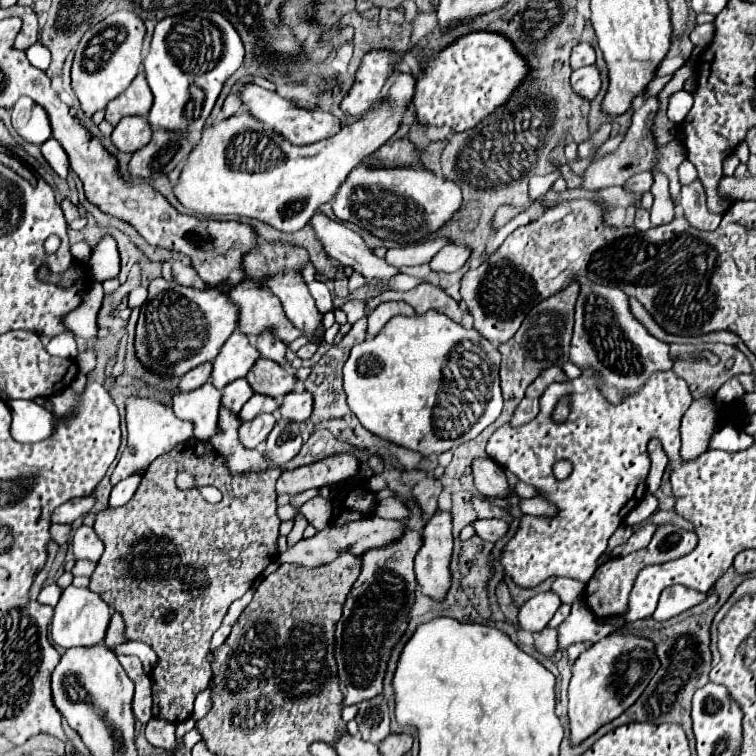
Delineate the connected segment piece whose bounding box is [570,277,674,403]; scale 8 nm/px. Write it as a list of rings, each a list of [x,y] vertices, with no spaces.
[[[578,277],[580,283],[580,297],[576,301],[576,325],[574,325],[574,337],[572,337],[572,349],[570,349],[570,361],[578,367],[592,367],[602,375],[602,393],[610,403],[620,403],[620,399],[630,393],[638,391],[646,379],[654,371],[670,369],[674,363],[668,355],[668,343],[656,339],[648,333],[648,329],[632,315],[628,295],[618,287],[606,287],[592,283],[586,277]]]

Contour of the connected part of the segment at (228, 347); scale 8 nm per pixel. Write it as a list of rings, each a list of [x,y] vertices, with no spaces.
[[[236,329],[212,363],[212,385],[222,389],[234,379],[246,377],[258,357],[260,353],[250,345],[250,339]]]

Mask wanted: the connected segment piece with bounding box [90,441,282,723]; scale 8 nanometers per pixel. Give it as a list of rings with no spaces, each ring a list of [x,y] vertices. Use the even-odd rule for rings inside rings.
[[[190,441],[186,443],[184,447],[180,447],[178,451],[172,449],[170,453],[164,453],[160,457],[156,457],[148,469],[144,471],[142,475],[142,481],[140,481],[140,487],[136,489],[136,495],[122,507],[116,507],[116,509],[106,509],[102,513],[96,515],[96,523],[94,523],[94,531],[98,533],[98,537],[104,541],[104,555],[100,557],[98,565],[96,565],[96,571],[92,573],[90,577],[90,589],[94,593],[98,593],[114,611],[118,611],[124,619],[124,637],[126,641],[142,641],[146,645],[150,645],[154,651],[156,651],[156,665],[152,669],[152,697],[154,697],[154,707],[152,707],[152,713],[154,717],[158,719],[166,719],[170,723],[180,723],[180,721],[186,721],[190,715],[192,715],[192,707],[194,707],[194,699],[200,691],[204,691],[204,687],[208,687],[210,683],[210,661],[208,661],[208,655],[210,655],[210,639],[214,635],[214,631],[220,627],[228,607],[232,601],[236,601],[240,595],[244,595],[252,583],[256,581],[256,577],[276,559],[276,539],[278,539],[278,525],[280,525],[280,519],[276,515],[276,491],[274,491],[274,483],[276,479],[280,477],[280,469],[276,471],[262,471],[262,473],[248,473],[248,475],[242,475],[242,477],[234,477],[230,475],[228,467],[226,467],[226,459],[220,455],[220,453],[206,453],[202,443],[200,441]],[[180,471],[186,471],[190,473],[194,479],[196,479],[196,487],[188,489],[188,491],[180,491],[176,487],[176,473]],[[198,485],[214,485],[222,491],[222,501],[212,505],[212,503],[206,503],[206,499],[200,495],[198,491]]]

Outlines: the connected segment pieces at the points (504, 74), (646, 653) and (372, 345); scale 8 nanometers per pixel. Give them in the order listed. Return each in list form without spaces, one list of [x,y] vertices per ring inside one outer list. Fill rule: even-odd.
[[[494,31],[468,33],[436,53],[426,55],[424,51],[418,51],[414,71],[416,87],[410,105],[416,107],[416,121],[420,125],[468,131],[502,107],[530,73],[532,63],[516,51],[506,35]]]
[[[610,635],[584,651],[572,667],[572,679],[568,687],[570,745],[580,745],[602,725],[610,723],[630,705],[634,705],[658,667],[660,661],[654,653],[654,643],[636,635]]]
[[[426,311],[424,315],[414,317],[392,317],[376,337],[354,345],[348,361],[344,363],[344,391],[348,395],[348,407],[370,433],[380,435],[406,449],[418,451],[424,457],[440,455],[456,447],[458,439],[442,439],[444,429],[432,425],[432,411],[442,385],[442,367],[448,359],[448,353],[462,339],[474,339],[474,343],[480,341],[474,331],[464,329],[440,311]]]

